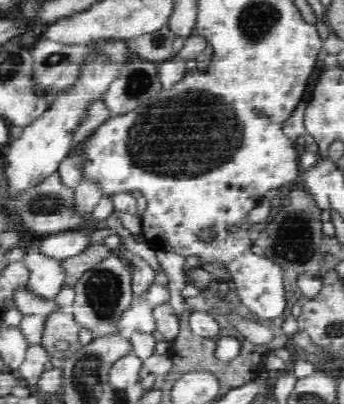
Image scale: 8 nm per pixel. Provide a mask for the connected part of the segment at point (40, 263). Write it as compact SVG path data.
M37 246L26 251L23 263L29 269L27 290L43 298L55 297L65 283L62 261L42 255Z

